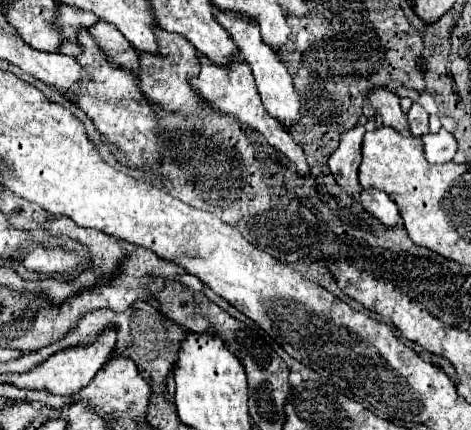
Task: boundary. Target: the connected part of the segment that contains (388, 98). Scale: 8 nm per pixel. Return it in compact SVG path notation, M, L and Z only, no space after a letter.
M374 88L374 92L370 92L368 98L376 114L382 116L384 126L390 126L400 134L410 134L406 112L400 108L400 98L394 92L390 92L388 88Z

